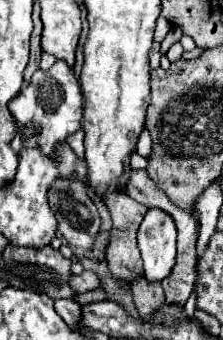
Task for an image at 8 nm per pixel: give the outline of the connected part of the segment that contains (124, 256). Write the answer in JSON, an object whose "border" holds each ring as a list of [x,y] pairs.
{"border":[[[121,190],[105,192],[103,204],[113,218],[113,236],[107,248],[107,262],[115,278],[131,282],[143,272],[143,260],[137,248],[135,232],[145,214],[145,206],[123,194]]]}

